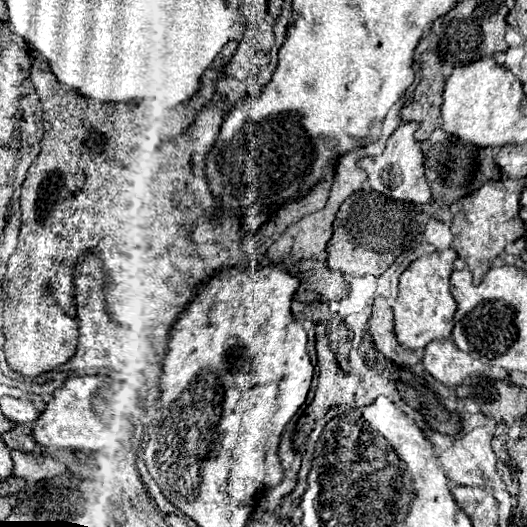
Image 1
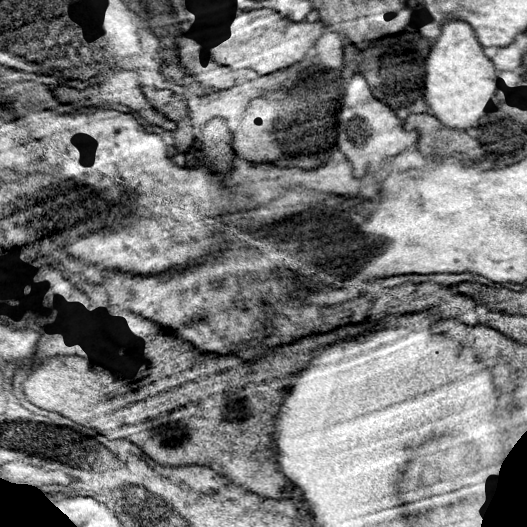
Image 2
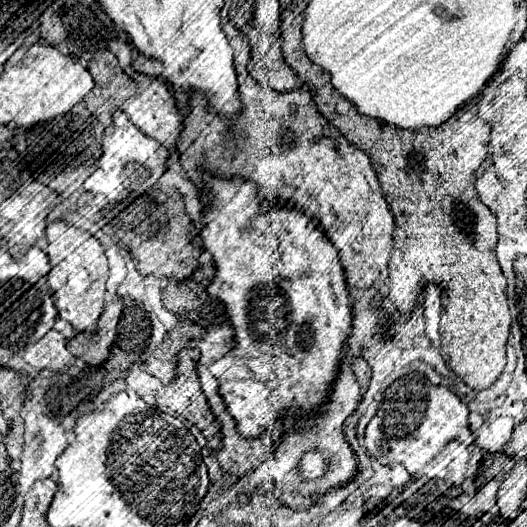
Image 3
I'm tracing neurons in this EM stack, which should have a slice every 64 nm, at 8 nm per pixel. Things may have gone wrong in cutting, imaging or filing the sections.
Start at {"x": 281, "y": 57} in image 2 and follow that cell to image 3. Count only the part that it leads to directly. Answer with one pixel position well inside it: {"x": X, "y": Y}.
{"x": 78, "y": 274}

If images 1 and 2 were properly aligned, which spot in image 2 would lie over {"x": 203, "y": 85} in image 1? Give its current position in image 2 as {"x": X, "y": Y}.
{"x": 349, "y": 334}

